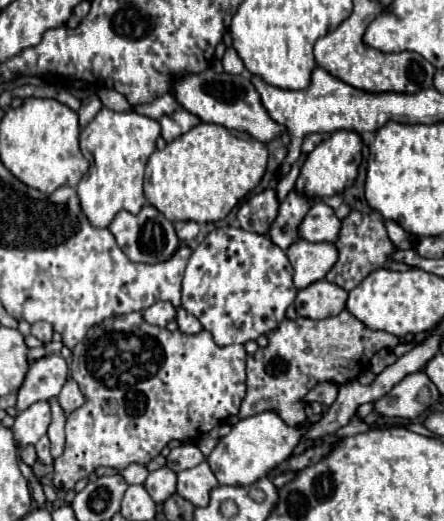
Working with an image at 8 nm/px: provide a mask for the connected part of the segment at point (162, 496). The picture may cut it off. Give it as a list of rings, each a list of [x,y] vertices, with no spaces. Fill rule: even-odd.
[[[167,466],[151,472],[149,478],[145,480],[145,488],[157,504],[165,502],[171,494],[175,494],[175,486],[177,486],[177,474]]]

